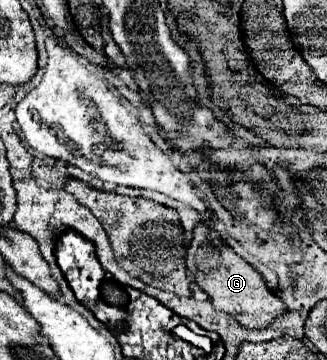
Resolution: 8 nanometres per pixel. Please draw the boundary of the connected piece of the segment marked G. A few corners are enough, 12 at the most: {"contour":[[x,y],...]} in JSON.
{"contour":[[205,222],[187,270],[215,310],[265,328],[285,310]]}

